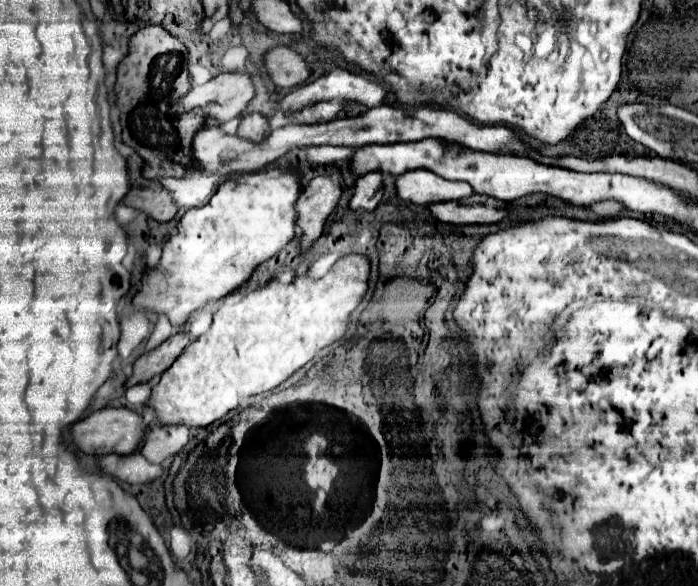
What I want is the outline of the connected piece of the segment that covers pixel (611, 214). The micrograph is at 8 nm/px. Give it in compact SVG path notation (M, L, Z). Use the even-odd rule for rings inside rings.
M602 200L602 202L596 202L596 204L588 204L584 208L588 208L598 218L618 218L620 212L624 212L624 204L614 202L614 200Z

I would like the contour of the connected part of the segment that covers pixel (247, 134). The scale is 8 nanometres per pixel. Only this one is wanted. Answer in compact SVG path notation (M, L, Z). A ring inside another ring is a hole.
M246 114L238 126L238 134L242 138L250 138L250 140L262 140L264 136L268 136L270 132L270 122L264 114Z

